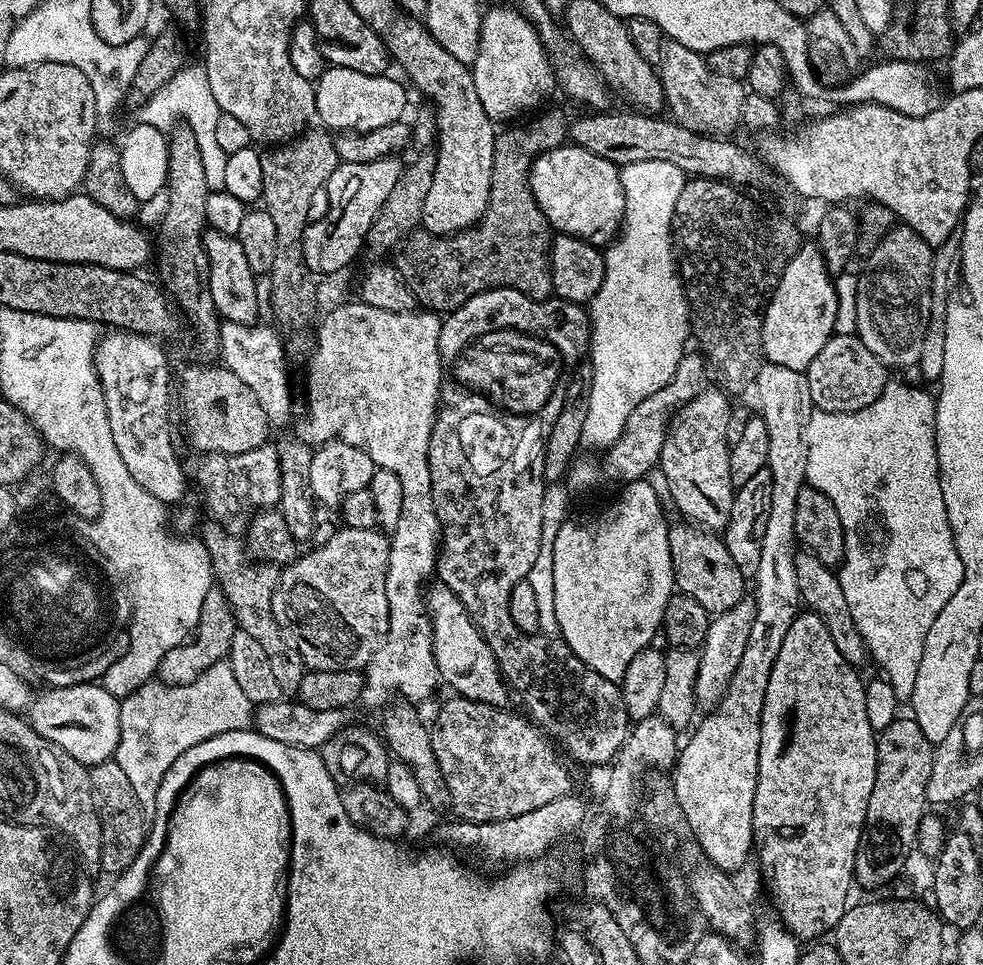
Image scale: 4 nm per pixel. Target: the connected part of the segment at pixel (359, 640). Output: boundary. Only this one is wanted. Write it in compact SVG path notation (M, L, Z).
M343 526L336 528L334 538L330 538L330 542L315 545L305 554L297 555L292 563L283 569L284 573L279 573L276 589L274 590L274 598L272 599L272 613L278 622L278 626L282 630L284 639L292 646L293 652L304 660L305 669L314 671L354 671L367 669L370 658L374 658L374 654L378 650L378 646L384 642L384 636L388 633L388 607L386 606L386 570L390 562L390 554L388 549L390 540L383 531L371 528L370 530L354 530L353 528L345 528Z

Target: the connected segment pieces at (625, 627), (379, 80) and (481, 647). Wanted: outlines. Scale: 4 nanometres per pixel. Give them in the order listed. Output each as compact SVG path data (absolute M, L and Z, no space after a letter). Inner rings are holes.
M644 478L627 481L623 488L624 493L605 512L598 513L593 520L565 519L563 526L558 530L558 538L554 538L554 546L552 547L554 609L555 613L558 614L559 635L568 643L574 655L582 658L582 662L586 662L586 666L590 666L590 670L598 670L598 674L602 674L602 678L617 682L626 674L626 666L630 666L630 658L634 658L634 654L638 654L655 641L652 639L658 636L661 631L664 615L666 614L666 606L670 602L672 595L674 595L674 577L672 575L672 563L670 562L670 542L668 541L670 524L669 521L664 521L664 508L660 505L661 493Z
M325 67L324 73L314 84L319 123L328 130L369 132L401 119L405 115L403 112L408 104L408 96L404 93L405 85L390 77L388 74L371 76L349 68Z
M439 582L433 583L426 592L426 611L432 622L432 649L441 681L445 685L448 683L455 695L465 696L467 700L497 706L507 705L510 688L500 670L500 663L494 658L490 646L484 641L484 635L476 629L475 622L468 616L466 606L454 594L454 590Z

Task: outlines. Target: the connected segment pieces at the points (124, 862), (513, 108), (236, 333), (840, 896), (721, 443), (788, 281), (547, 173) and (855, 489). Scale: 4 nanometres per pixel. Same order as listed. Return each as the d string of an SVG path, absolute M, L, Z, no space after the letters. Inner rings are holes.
M115 758L91 765L88 773L94 806L102 828L102 866L109 877L118 876L122 870L126 870L126 866L130 866L130 862L134 862L138 850L142 850L146 813L134 794L134 786L130 786L126 773Z
M508 6L508 8L492 8L483 13L484 21L482 22L482 30L480 31L480 53L478 54L478 58L475 60L473 64L470 65L472 69L472 77L474 78L474 90L478 90L478 98L482 102L482 110L486 110L486 114L489 118L494 122L501 122L500 120L508 120L511 121L513 118L511 116L516 116L519 112L528 112L531 113L533 110L539 109L544 99L547 98L548 95L551 94L552 88L557 87L556 76L552 73L552 63L548 61L548 52L542 46L542 42L540 41L540 36L536 32L536 28L527 18L522 15L520 12L516 11L515 7Z
M223 321L220 325L220 355L223 367L230 369L262 402L269 425L284 424L292 416L292 392L288 389L288 360L284 357L283 335L275 328Z
M804 610L794 618L794 622L790 622L790 630L786 630L786 639L782 642L782 650L778 650L774 670L770 670L770 682L766 682L766 702L762 706L762 738L758 750L758 786L754 790L752 807L752 843L755 859L760 859L760 872L764 875L764 884L772 895L773 906L776 907L775 915L779 923L800 942L812 942L823 937L820 936L823 932L831 933L842 918L844 909L849 907L848 891L854 888L858 842L864 829L866 806L870 806L870 790L874 790L878 735L870 726L870 718L866 718L865 681L860 680L856 672L859 671L848 664L846 658L842 658L842 654L838 654L838 646L834 646L834 638L830 638L826 622L822 622L818 614Z
M708 386L699 392L693 400L680 407L679 412L672 418L668 425L668 432L664 435L662 450L660 451L660 463L658 470L666 478L667 495L672 495L676 508L681 512L685 521L699 524L717 534L723 533L724 528L730 522L732 507L736 501L736 488L730 478L730 454L732 449L728 443L727 432L733 427L732 404L719 387Z
M815 242L801 243L800 248L790 258L782 278L774 290L768 309L764 311L762 326L762 356L769 364L787 366L790 370L804 372L818 355L818 350L836 331L838 314L838 294L833 273L828 271L820 253L820 245Z
M565 142L536 157L529 172L529 180L538 206L557 233L576 236L579 240L597 246L607 246L616 239L624 222L625 198L620 182L620 168L614 162L598 158L598 154L590 154L590 150L579 148L577 144Z
M890 382L873 404L857 412L813 411L810 426L806 426L806 446L808 447L807 483L830 498L835 509L838 510L842 530L845 532L845 556L843 563L839 565L838 575L842 594L846 594L850 614L854 617L854 626L858 626L862 634L864 645L868 647L869 657L873 661L876 659L877 666L884 671L881 672L883 679L887 680L890 686L894 686L894 694L901 702L911 701L914 678L918 678L918 662L922 662L922 646L926 633L930 631L934 618L938 618L938 610L942 610L942 606L950 602L950 598L956 593L964 577L962 558L958 558L958 550L954 546L954 534L950 530L950 518L946 518L946 502L942 502L942 482L936 453L936 401L933 393L923 392L912 384Z

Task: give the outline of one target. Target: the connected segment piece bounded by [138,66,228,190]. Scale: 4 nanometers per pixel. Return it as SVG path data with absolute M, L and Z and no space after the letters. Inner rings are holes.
M185 66L179 72L168 77L166 86L147 97L140 108L139 123L149 124L161 130L171 130L183 122L191 128L194 138L198 142L198 154L202 154L202 171L206 174L206 186L210 190L223 189L226 182L226 158L214 138L220 107L214 102L214 93L210 91L210 82L206 78L206 70L203 66Z

